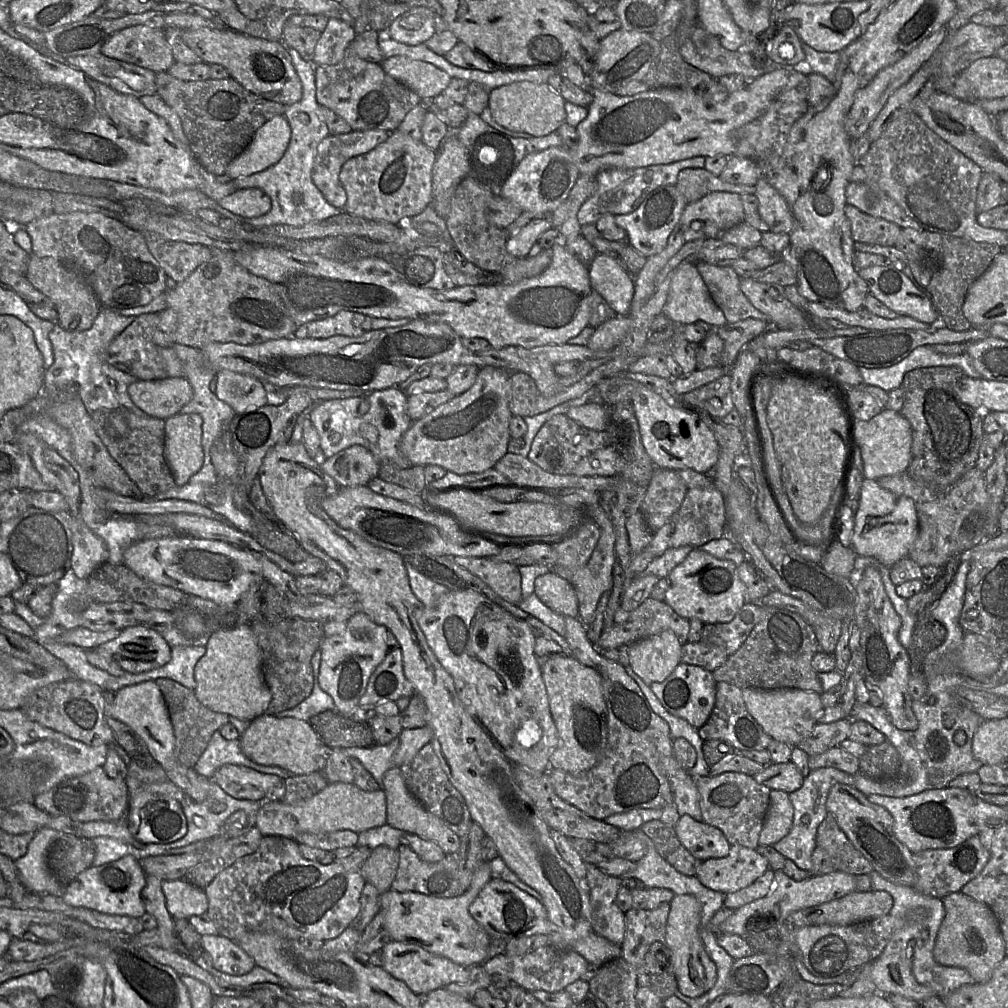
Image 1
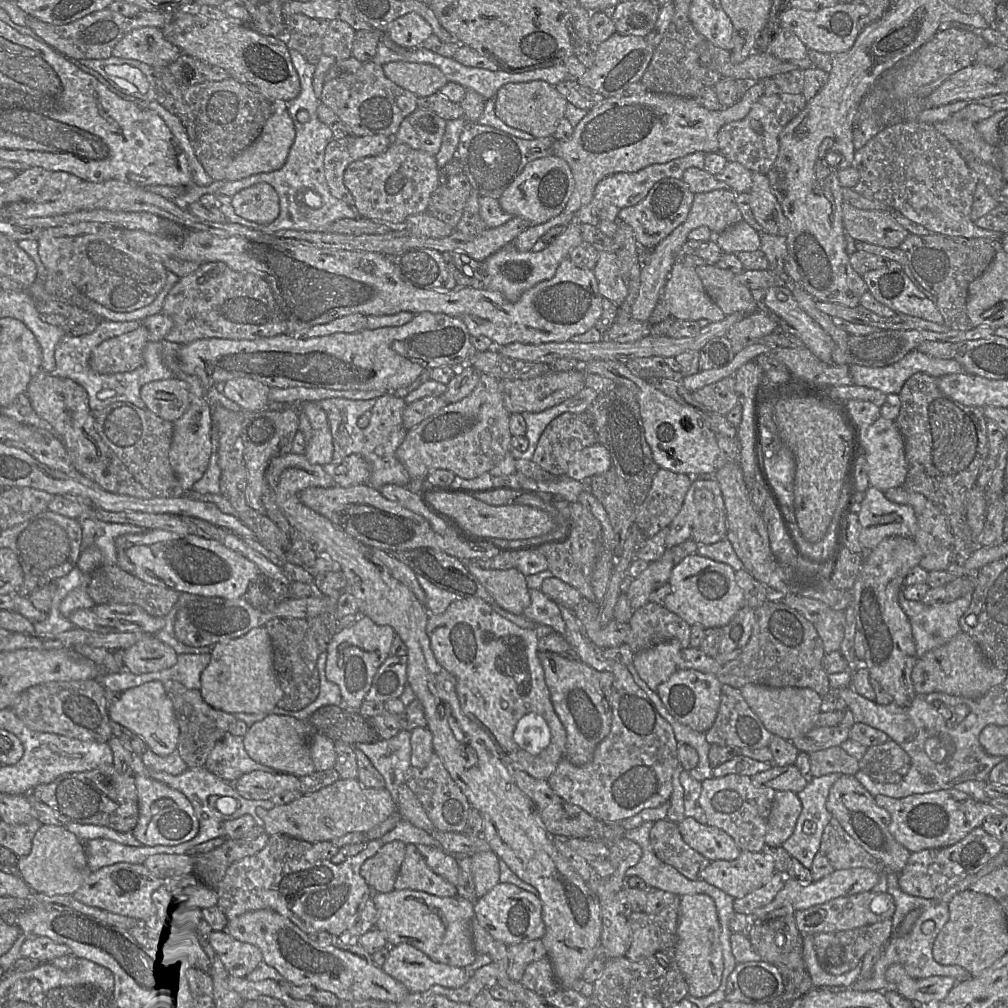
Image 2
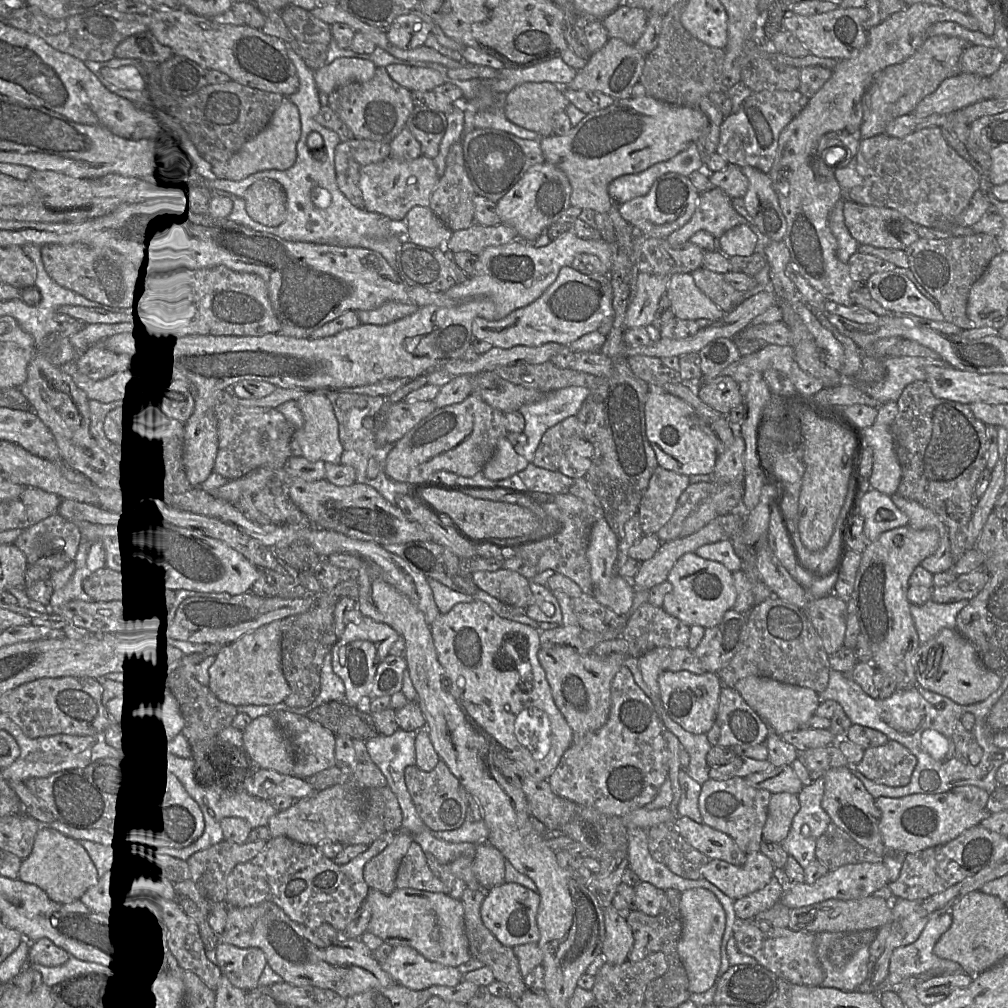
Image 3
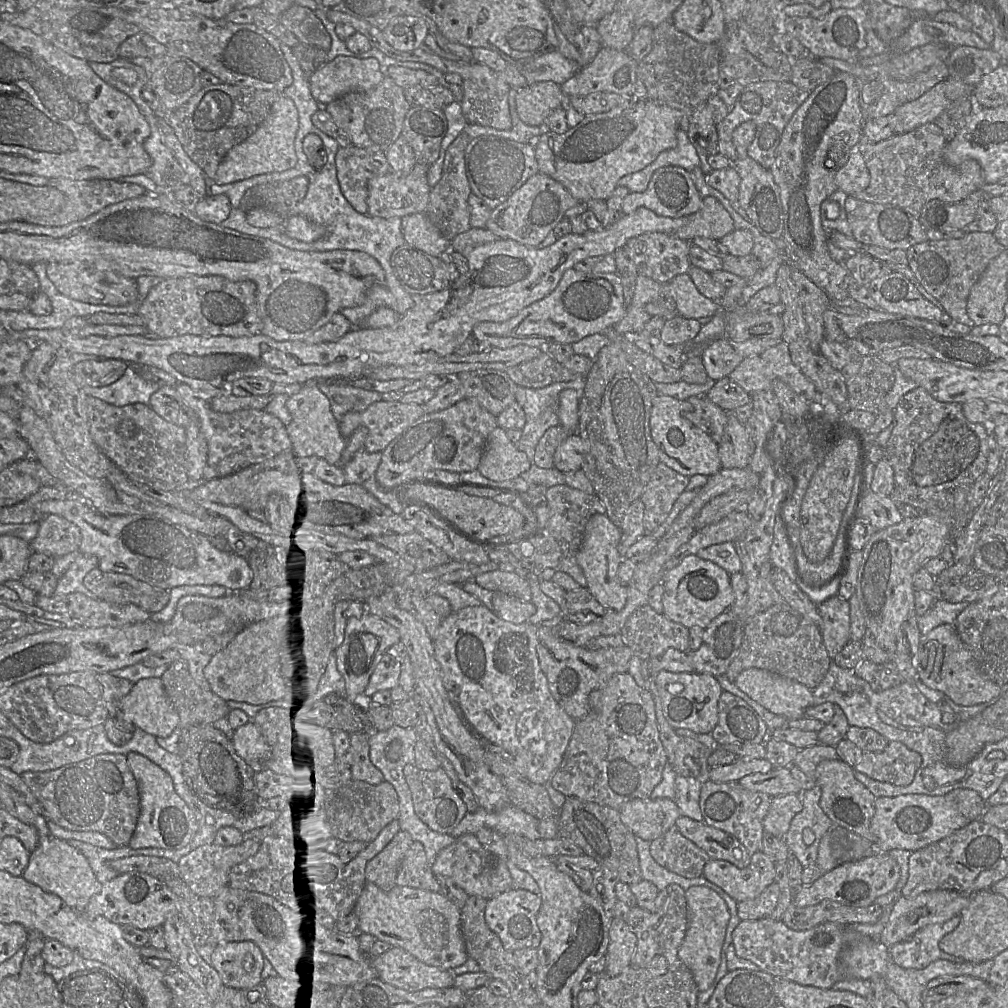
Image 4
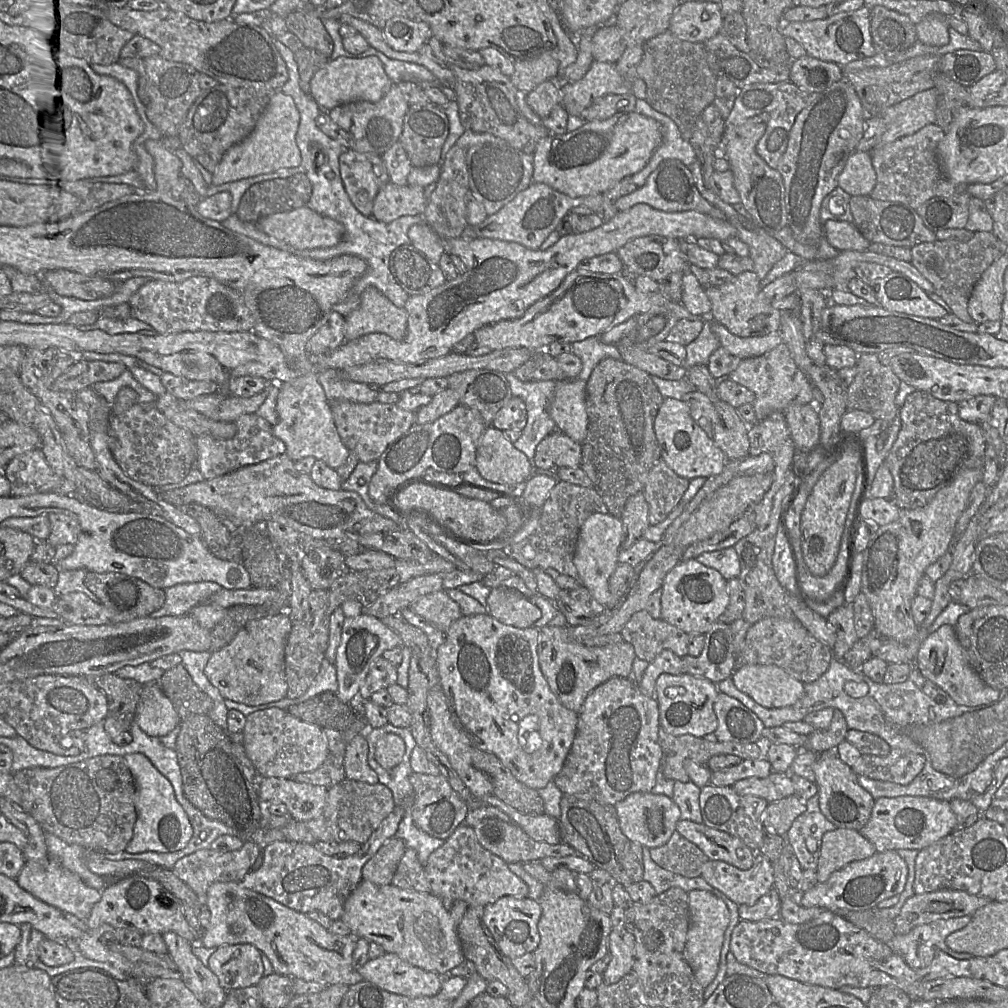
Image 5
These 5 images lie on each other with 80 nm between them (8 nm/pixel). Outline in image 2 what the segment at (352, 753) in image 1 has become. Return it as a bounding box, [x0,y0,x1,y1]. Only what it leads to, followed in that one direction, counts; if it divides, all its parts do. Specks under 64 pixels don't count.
[352,730,411,802]

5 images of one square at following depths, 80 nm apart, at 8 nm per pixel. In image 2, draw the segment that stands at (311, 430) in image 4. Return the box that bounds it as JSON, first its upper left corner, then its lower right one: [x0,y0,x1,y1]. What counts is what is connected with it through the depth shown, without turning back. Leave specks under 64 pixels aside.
[299,402,333,465]

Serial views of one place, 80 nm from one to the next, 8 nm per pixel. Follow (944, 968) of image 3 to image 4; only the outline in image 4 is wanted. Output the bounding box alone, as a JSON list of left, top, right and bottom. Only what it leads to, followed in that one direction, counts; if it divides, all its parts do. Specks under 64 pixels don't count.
[888,916,964,969]

